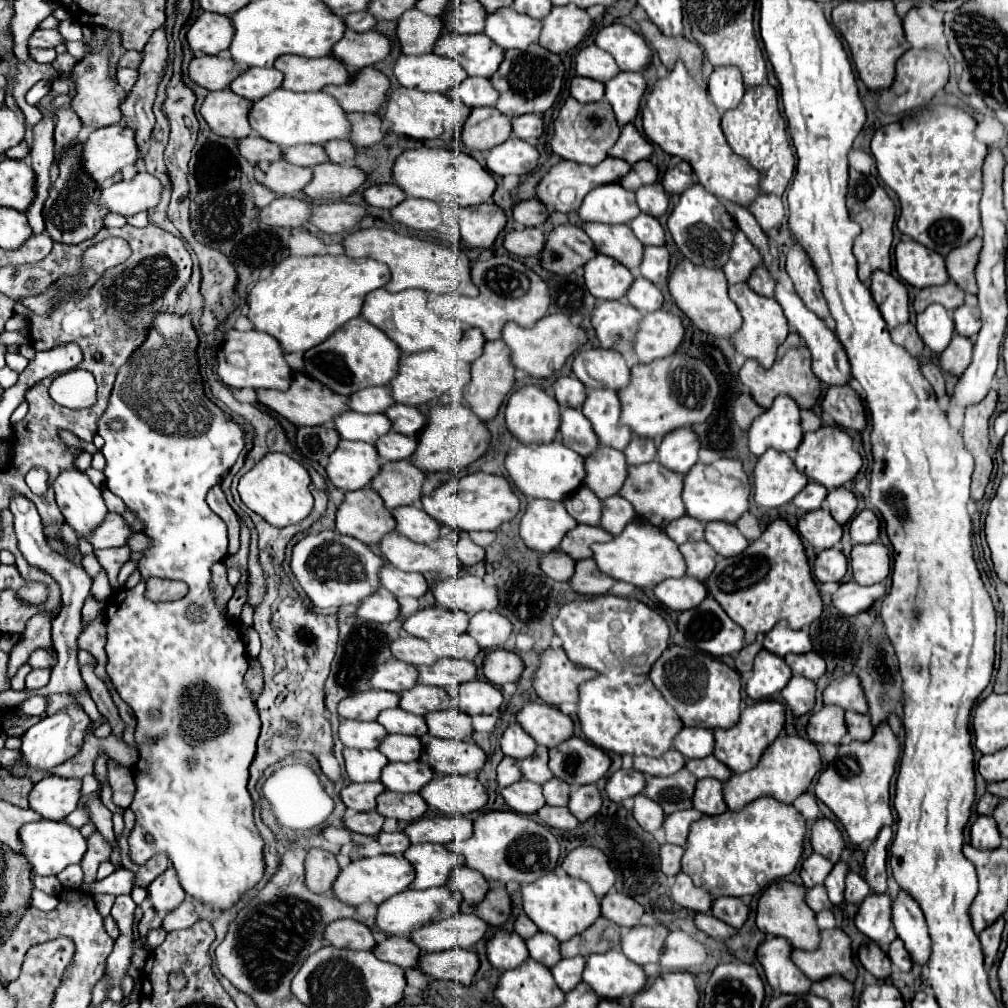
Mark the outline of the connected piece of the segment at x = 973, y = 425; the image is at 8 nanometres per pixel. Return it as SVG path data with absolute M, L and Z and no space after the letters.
M991 390L979 404L969 406L965 412L965 428L963 428L963 442L965 448L975 458L975 472L971 482L971 500L979 502L985 494L985 486L989 482L993 460L989 452L989 418L995 410L997 392Z

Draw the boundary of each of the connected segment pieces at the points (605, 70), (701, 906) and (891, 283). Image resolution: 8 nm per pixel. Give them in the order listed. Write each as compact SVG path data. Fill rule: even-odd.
M595 44L581 48L575 62L577 62L575 70L579 76L593 78L599 82L607 82L607 80L611 80L611 76L619 74L615 60L605 50L597 48Z
M683 872L675 876L675 884L671 886L671 898L679 906L689 908L693 912L709 912L711 908L711 896L703 888L697 888L693 880Z
M885 272L871 276L871 294L877 302L887 328L895 328L909 320L909 296L903 282Z

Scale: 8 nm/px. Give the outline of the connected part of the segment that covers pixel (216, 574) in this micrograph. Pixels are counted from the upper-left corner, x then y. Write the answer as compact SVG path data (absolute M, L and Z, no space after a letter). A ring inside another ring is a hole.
M223 562L213 566L213 590L217 605L226 611L227 600L233 596L233 586L227 582L227 568Z

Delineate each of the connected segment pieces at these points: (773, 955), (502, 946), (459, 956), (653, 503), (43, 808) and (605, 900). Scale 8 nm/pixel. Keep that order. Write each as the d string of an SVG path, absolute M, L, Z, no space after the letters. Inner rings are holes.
M769 936L757 948L757 960L765 970L765 978L777 994L805 994L811 980L791 962L791 944L783 938Z
M497 930L487 940L485 948L487 948L487 960L495 968L503 968L503 970L511 970L529 958L525 940L509 930Z
M443 950L433 954L421 954L419 970L435 980L457 980L469 984L479 968L479 958L471 950Z
M653 460L647 464L629 466L629 476L627 476L623 488L619 490L619 496L623 496L625 500L629 500L633 504L635 514L641 520L651 522L657 528L665 528L669 522L677 520L679 516L685 516L685 506L681 500L681 490L683 490L681 482L683 482L681 474L675 474Z
M45 776L29 794L29 808L39 812L47 820L65 820L79 802L81 780Z
M609 892L601 898L601 916L615 922L617 926L631 928L639 924L639 918L643 916L643 906L627 894Z

